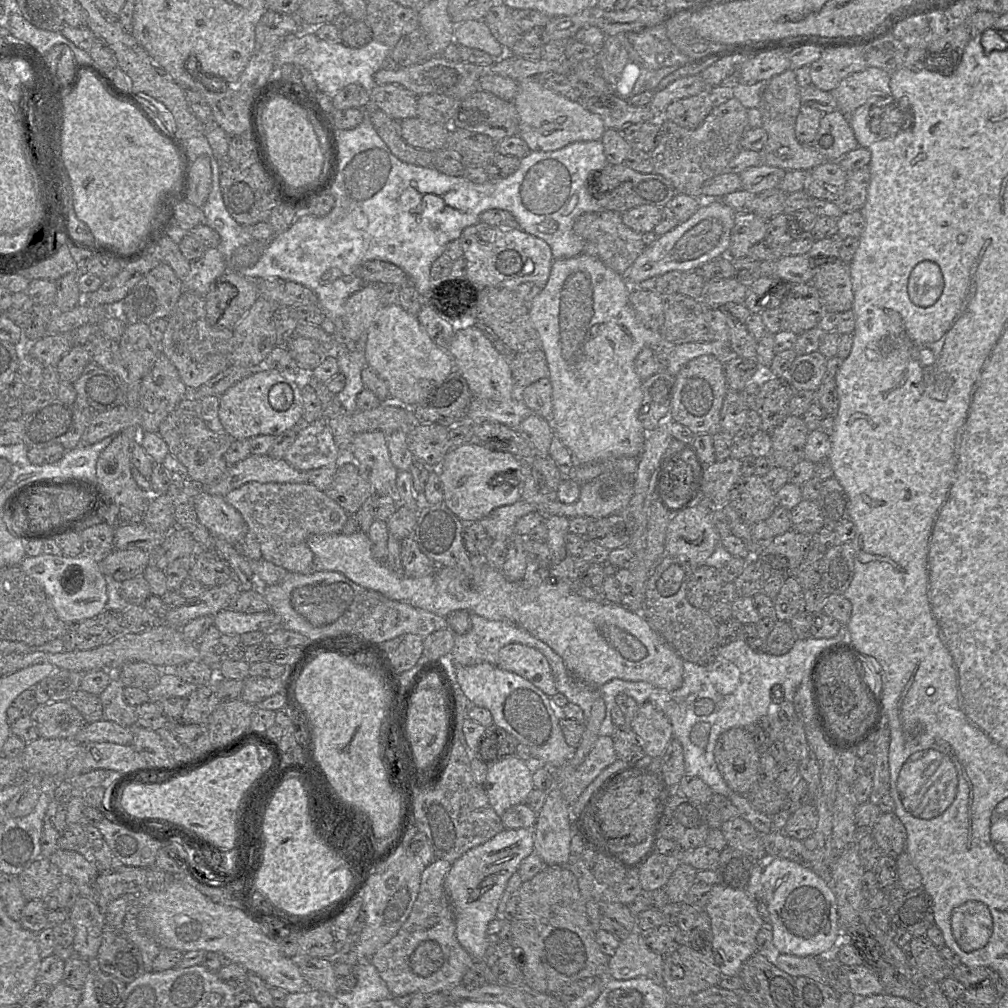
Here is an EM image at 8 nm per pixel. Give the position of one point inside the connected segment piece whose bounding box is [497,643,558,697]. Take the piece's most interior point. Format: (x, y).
(526, 661)

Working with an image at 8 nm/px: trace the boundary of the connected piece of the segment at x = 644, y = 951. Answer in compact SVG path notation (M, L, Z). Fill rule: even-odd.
M639 930L631 931L623 940L607 966L607 976L616 980L646 977L664 985L664 956L652 951Z

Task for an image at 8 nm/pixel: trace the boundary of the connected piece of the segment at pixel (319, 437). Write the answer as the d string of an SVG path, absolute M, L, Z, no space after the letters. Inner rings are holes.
M324 419L301 424L293 444L284 459L294 468L307 472L326 466L338 465L343 456Z

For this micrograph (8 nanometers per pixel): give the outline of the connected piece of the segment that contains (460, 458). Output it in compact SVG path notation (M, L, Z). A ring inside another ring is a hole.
M469 442L469 443L463 444L463 445L460 445L458 447L452 447L449 450L449 452L446 454L441 465L437 468L440 479L441 479L441 483L443 486L443 503L460 520L462 520L465 523L471 523L471 522L475 522L475 521L480 521L482 518L487 516L492 510L498 508L498 507L510 505L510 504L517 502L518 500L521 499L521 494L522 494L522 490L523 490L525 478L526 478L526 462L524 462L524 461L531 461L531 460L521 460L518 457L516 457L515 455L513 455L512 453L509 453L507 451L502 451L502 450L491 450L491 449L484 447L483 445L478 444L477 442ZM502 475L504 477L509 476L511 481L509 481L507 478L507 480L505 482L499 483L498 480Z

